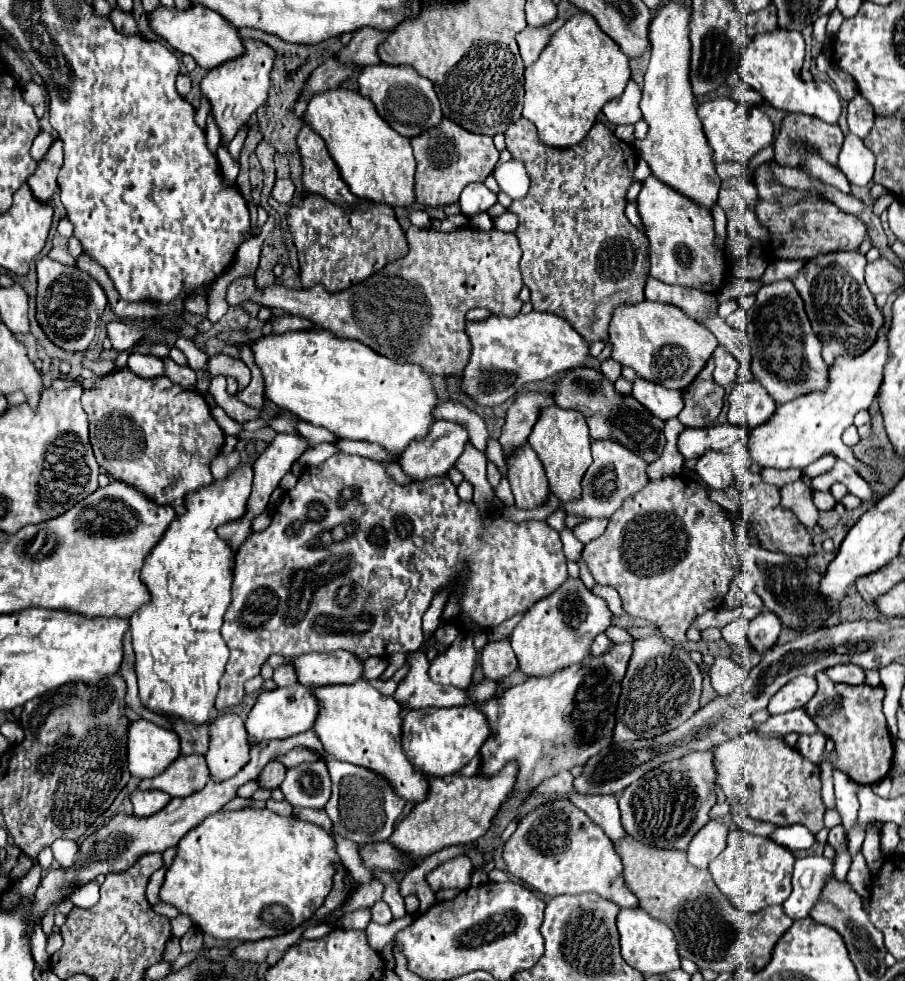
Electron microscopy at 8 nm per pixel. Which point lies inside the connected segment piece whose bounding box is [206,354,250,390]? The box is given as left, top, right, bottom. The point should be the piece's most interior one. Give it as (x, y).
(220, 365)

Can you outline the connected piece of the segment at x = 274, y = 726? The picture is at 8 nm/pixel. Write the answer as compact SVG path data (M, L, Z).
M292 684L286 688L276 688L270 692L262 692L252 708L252 712L246 718L246 730L256 738L258 742L264 740L276 740L276 738L288 738L300 732L306 732L314 726L320 712L320 702L312 694L310 688L302 684Z

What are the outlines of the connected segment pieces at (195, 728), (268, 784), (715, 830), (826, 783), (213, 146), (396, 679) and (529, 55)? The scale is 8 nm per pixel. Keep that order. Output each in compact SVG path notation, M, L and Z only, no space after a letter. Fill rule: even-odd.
M168 718L172 728L176 730L176 734L180 736L182 742L182 754L206 754L208 746L210 746L210 734L208 728L212 724L212 720L208 724L192 724L192 722L184 722L184 720L172 720Z
M272 760L272 762L268 762L268 764L264 766L264 770L262 770L260 776L256 778L256 782L258 782L260 788L274 790L274 788L278 788L278 784L284 780L284 772L286 772L286 768L284 768L282 764L276 764L276 760Z
M710 820L690 842L688 862L696 868L708 868L708 864L724 850L728 828L716 820Z
M824 762L820 764L820 778L822 778L822 800L826 808L834 808L834 780L832 780L832 764Z
M212 116L208 118L208 128L206 128L206 146L208 150L216 156L216 150L218 150L218 144L220 144L220 132L216 128L216 122L212 120Z
M405 663L405 665L401 667L390 680L370 680L370 684L372 684L372 686L376 686L376 688L378 688L382 694L392 696L392 694L394 694L394 690L396 690L396 686L400 684L400 681L405 677L407 671L408 664Z
M562 18L556 20L556 24L548 24L548 28L524 28L518 36L516 36L516 42L518 42L518 48L520 48L520 56L524 60L524 66L530 66L538 60L542 48L548 44L550 36L554 34L564 24Z

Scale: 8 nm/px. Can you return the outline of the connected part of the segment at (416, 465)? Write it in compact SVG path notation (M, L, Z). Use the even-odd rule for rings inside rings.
M438 420L436 424L432 424L430 436L412 440L408 444L408 448L400 456L400 466L402 466L402 470L406 470L408 476L412 476L416 480L424 480L428 476L444 476L454 466L454 462L460 458L466 442L468 442L468 430L464 424Z

